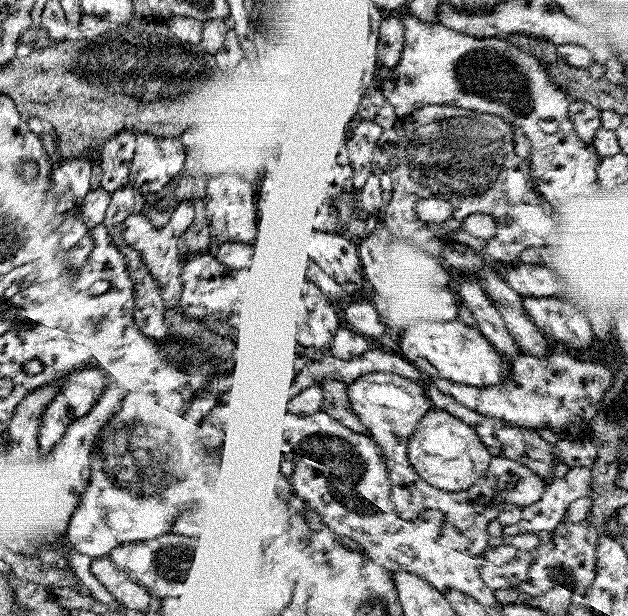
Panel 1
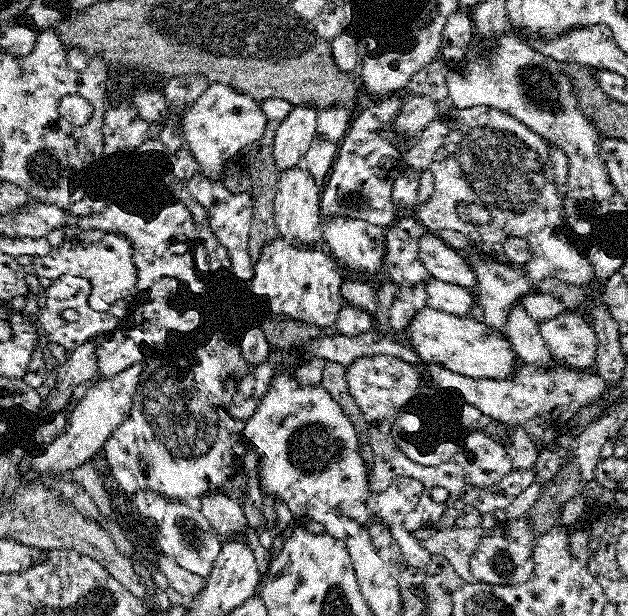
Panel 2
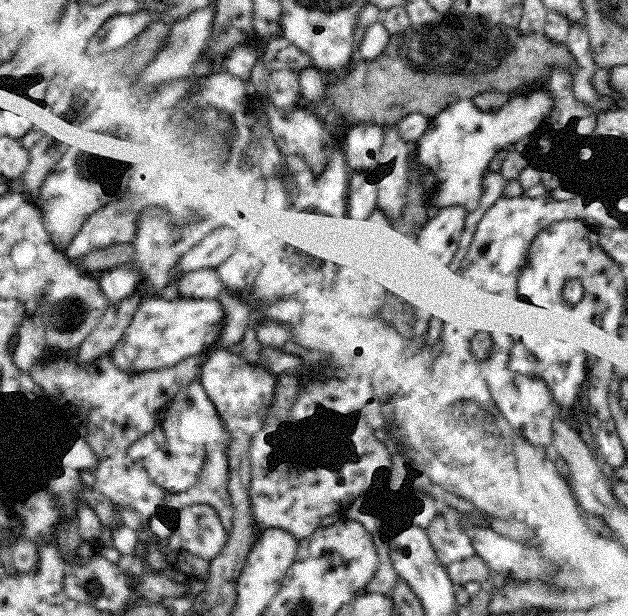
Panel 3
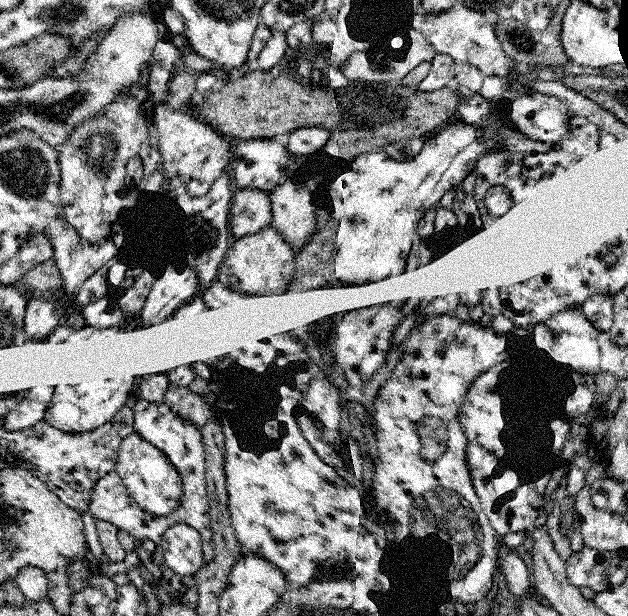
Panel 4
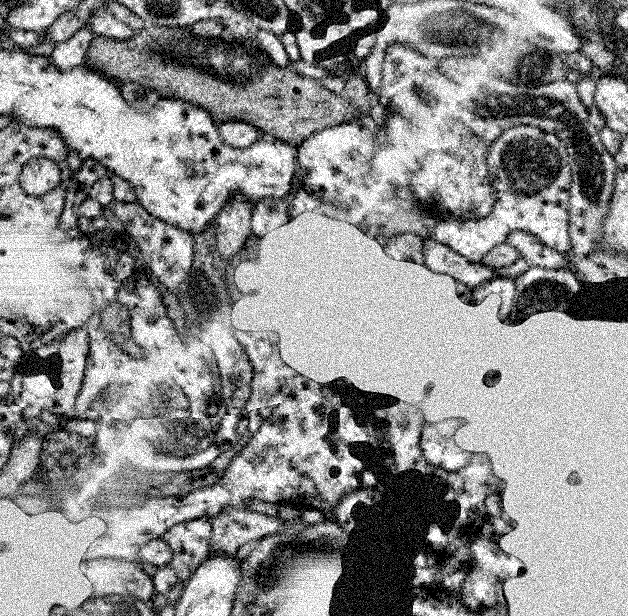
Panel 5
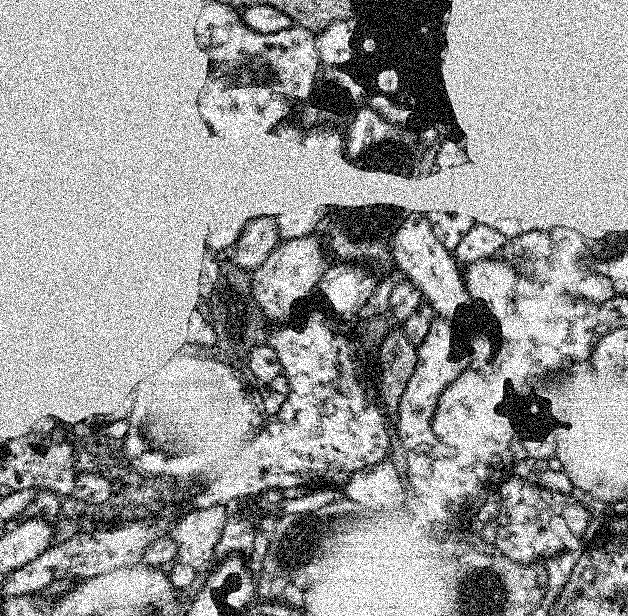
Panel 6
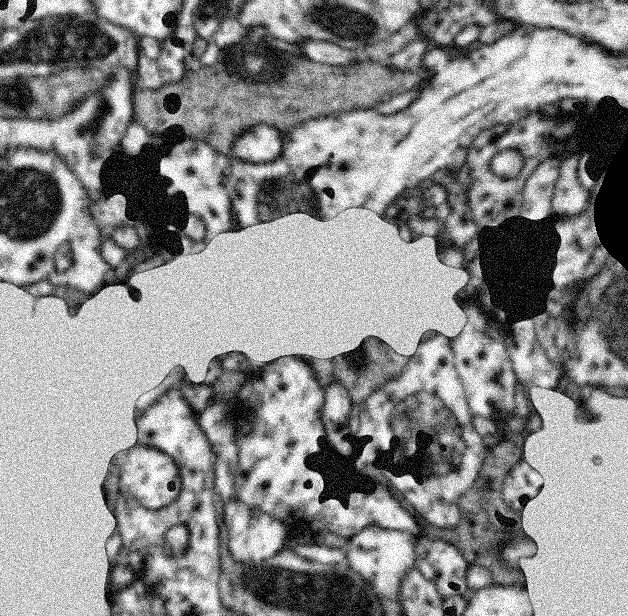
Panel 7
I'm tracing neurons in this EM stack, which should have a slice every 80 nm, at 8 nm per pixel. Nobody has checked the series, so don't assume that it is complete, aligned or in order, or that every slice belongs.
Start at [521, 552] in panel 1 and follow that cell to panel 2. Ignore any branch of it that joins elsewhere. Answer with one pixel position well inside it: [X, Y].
[455, 545]

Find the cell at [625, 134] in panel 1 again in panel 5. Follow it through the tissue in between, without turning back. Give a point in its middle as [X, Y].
[617, 99]

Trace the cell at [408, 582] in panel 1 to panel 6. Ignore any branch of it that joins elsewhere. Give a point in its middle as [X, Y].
[377, 488]

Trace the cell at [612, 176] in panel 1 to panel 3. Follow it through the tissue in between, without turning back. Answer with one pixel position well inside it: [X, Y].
[5, 155]

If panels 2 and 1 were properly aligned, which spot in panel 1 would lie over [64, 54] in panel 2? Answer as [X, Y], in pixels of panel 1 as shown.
[19, 109]

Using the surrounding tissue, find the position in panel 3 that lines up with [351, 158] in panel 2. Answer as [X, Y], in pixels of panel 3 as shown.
[332, 174]

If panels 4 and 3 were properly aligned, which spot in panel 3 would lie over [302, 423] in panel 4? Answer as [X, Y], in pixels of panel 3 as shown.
[378, 382]

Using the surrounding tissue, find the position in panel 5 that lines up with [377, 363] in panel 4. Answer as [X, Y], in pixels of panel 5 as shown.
[158, 266]

